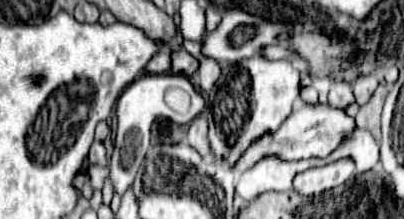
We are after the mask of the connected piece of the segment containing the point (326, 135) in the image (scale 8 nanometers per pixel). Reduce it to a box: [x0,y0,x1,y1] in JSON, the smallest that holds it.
[239,103,357,171]

